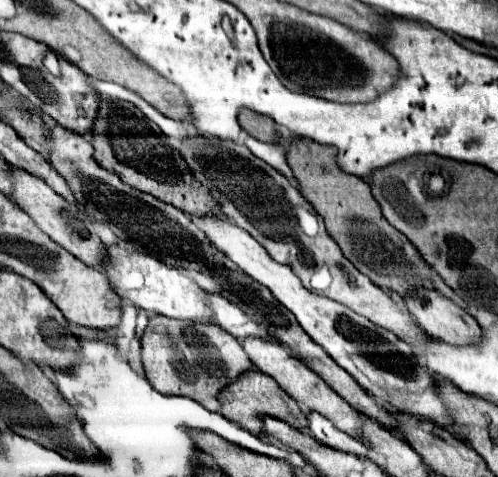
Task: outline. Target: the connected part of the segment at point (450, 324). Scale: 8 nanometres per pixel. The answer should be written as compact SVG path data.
M418 289L418 293L414 297L406 299L406 305L408 305L408 311L414 313L418 325L422 325L422 329L426 329L426 333L438 341L446 341L446 343L458 345L458 347L474 345L474 343L482 341L482 329L476 323L476 319L468 311L454 305L450 299L440 297L434 289Z

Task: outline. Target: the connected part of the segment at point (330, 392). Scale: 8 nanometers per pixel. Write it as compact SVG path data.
M246 337L242 339L242 347L244 351L250 355L250 359L254 361L254 365L270 375L290 397L294 397L298 403L302 403L304 407L308 407L310 411L318 411L322 413L324 417L328 417L338 429L342 429L344 433L356 437L356 439L362 439L362 423L360 423L360 415L358 411L348 405L338 393L334 393L334 389L330 389L326 385L326 381L322 381L314 371L310 371L304 363L300 363L298 359L292 357L292 353L282 347L282 345L276 345L276 343L266 343L262 339L256 339L256 337Z

